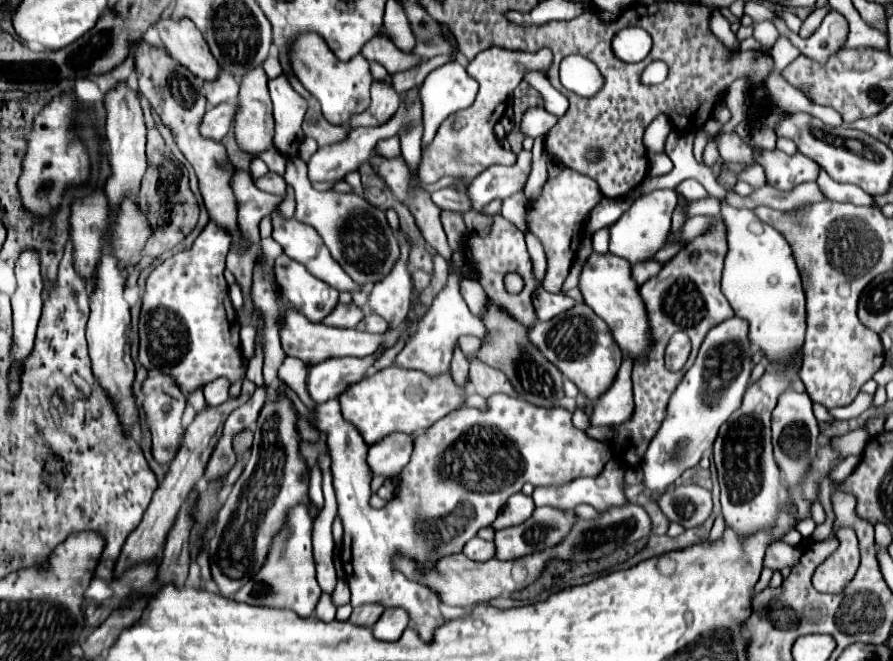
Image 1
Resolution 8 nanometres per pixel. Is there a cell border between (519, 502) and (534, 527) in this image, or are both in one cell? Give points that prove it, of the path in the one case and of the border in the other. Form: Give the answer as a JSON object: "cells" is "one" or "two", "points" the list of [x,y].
{"cells":"two","points":[[495,531],[521,525],[532,517],[535,508]]}

